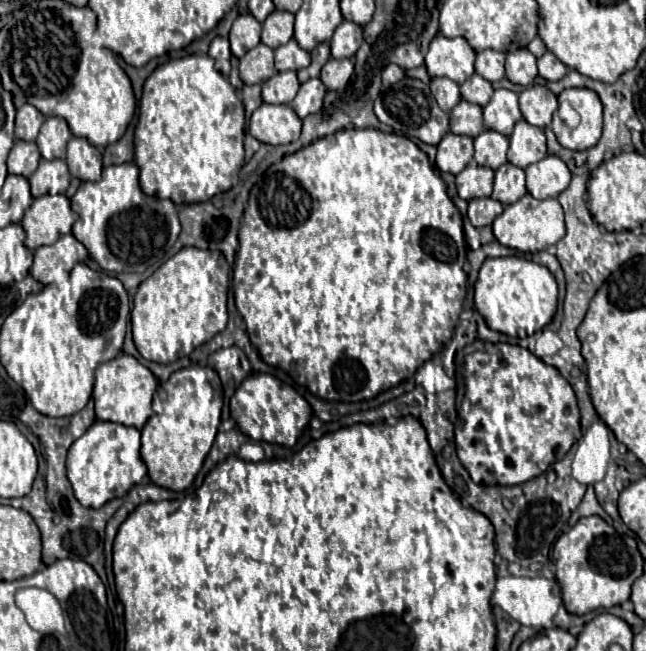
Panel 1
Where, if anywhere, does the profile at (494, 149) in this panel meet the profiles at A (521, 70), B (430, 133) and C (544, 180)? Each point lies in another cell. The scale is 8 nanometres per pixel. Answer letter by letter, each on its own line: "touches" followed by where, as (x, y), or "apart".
A: apart
B: apart
C: apart

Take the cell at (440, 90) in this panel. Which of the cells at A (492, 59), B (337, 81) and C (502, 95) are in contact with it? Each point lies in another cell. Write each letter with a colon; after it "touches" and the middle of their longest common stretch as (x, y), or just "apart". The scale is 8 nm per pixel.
A: apart
B: apart
C: apart

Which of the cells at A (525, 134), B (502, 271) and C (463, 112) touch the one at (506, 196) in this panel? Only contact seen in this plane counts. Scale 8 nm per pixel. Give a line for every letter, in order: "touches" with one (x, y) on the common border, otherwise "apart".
A: touches (516, 165)
B: apart
C: apart

